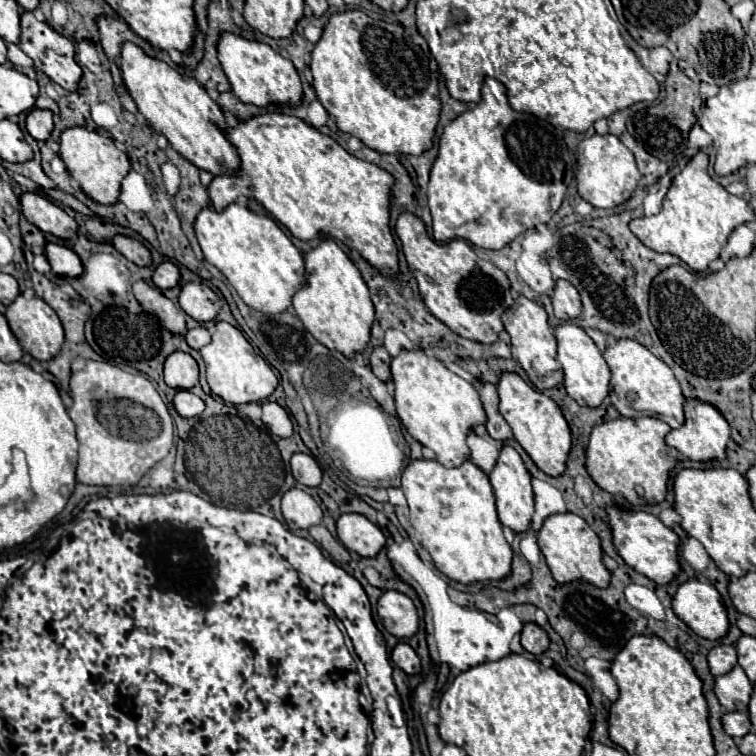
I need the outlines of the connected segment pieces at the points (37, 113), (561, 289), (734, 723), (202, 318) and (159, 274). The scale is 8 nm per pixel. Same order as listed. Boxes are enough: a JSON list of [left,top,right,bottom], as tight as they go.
[[27,108,53,140],[551,280,581,320],[723,712,751,740],[179,282,221,322],[153,262,179,290]]

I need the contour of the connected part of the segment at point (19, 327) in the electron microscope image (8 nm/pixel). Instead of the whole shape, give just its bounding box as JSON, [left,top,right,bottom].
[5,294,63,360]

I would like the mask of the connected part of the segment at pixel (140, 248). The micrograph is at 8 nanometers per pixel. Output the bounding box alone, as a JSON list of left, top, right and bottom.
[113,236,151,266]

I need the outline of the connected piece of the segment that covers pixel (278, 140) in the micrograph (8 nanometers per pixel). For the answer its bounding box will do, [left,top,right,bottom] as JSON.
[209,114,399,276]

